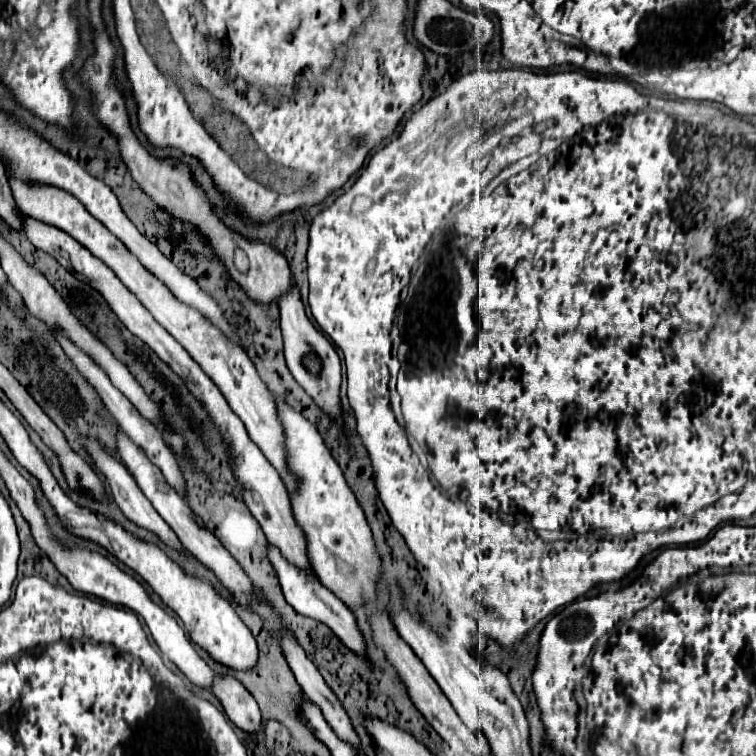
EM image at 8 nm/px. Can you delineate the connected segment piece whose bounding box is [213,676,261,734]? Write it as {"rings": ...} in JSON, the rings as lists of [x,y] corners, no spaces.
{"rings":[[[215,678],[213,694],[221,700],[229,720],[247,734],[261,732],[261,712],[255,698],[233,678]]]}

